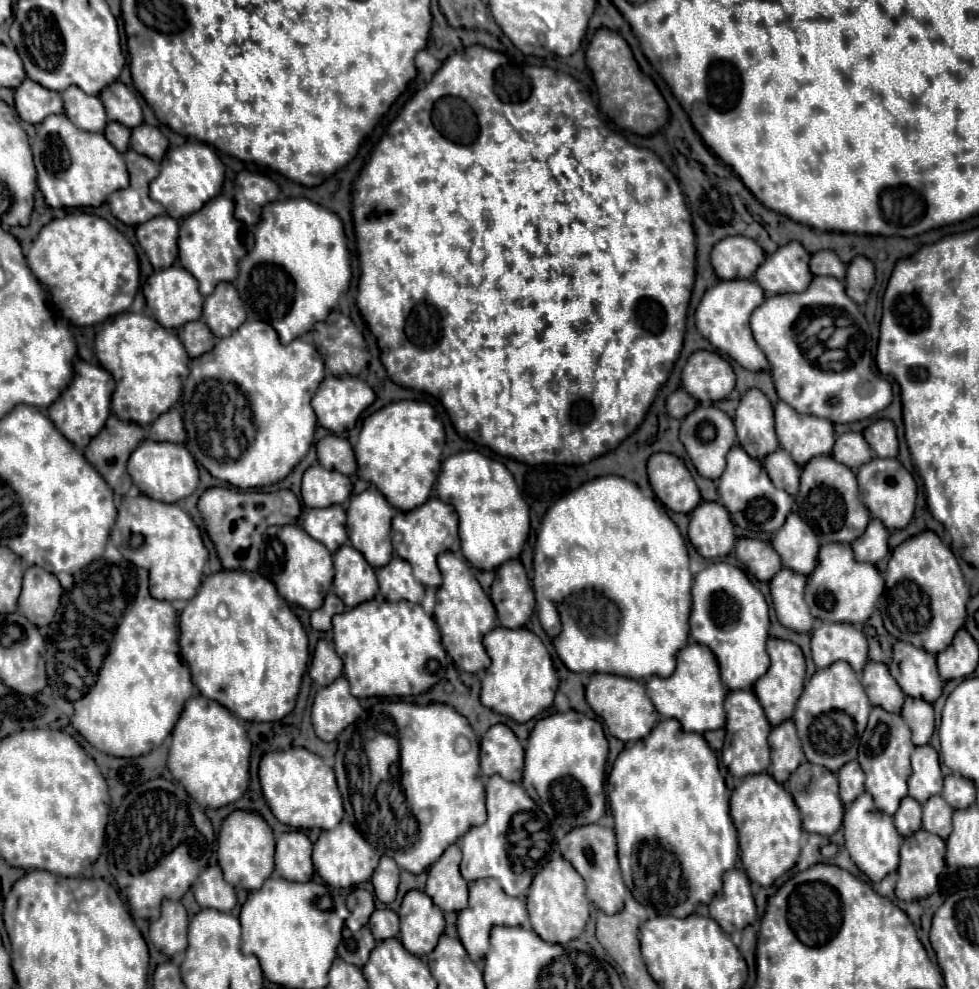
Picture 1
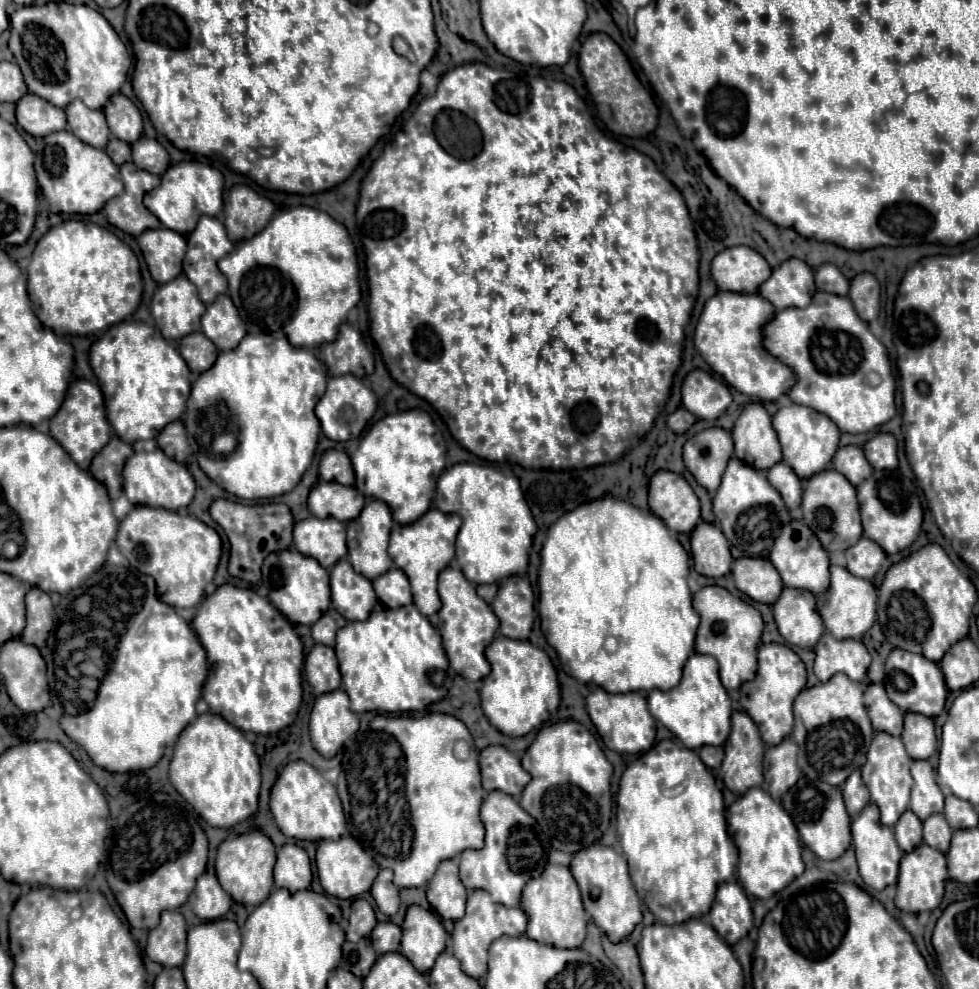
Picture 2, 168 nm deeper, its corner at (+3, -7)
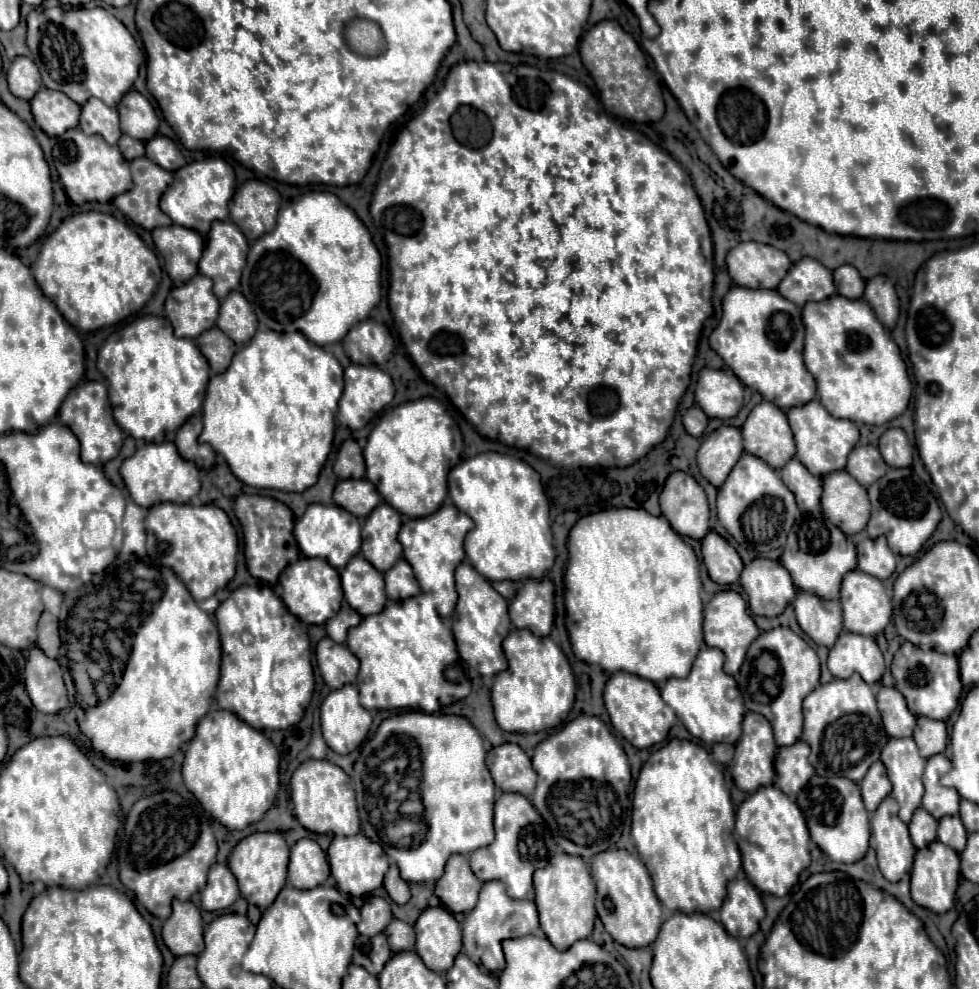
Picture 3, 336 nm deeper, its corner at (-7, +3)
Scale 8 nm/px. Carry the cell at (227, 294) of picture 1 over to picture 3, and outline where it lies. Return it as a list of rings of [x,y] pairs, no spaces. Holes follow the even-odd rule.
[[[230,292],[220,304],[220,316],[216,326],[236,344],[244,346],[256,332],[256,314],[240,292]]]

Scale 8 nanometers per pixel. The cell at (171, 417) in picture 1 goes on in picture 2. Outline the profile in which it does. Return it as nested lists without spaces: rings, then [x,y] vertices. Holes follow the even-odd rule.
[[[180,420],[170,422],[170,426],[166,426],[166,430],[162,430],[162,434],[156,438],[156,442],[168,458],[172,458],[180,464],[184,464],[188,460],[188,456],[192,454],[188,440],[186,440],[184,424]]]

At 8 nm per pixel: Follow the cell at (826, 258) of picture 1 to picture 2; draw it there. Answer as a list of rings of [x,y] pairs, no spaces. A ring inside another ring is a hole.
[[[822,264],[816,270],[816,286],[818,286],[818,290],[832,292],[838,296],[846,296],[850,284],[834,264]]]

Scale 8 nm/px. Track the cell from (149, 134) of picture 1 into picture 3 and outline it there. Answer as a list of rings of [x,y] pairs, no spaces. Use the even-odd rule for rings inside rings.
[[[156,134],[152,140],[146,142],[146,156],[170,172],[174,172],[186,164],[186,160],[184,160],[182,152],[176,148],[176,144],[168,136],[160,136],[160,134]]]

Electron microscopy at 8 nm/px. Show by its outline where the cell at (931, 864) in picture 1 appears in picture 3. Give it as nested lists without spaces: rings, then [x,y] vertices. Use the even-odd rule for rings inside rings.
[[[934,840],[932,844],[928,844],[928,848],[922,848],[916,852],[916,860],[914,860],[914,868],[912,868],[910,894],[918,906],[928,908],[936,914],[950,910],[954,904],[958,880],[960,880],[960,858],[958,858],[956,850]]]

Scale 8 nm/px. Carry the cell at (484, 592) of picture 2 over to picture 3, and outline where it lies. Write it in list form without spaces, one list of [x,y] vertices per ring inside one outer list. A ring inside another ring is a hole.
[[[504,580],[504,582],[492,582],[492,588],[496,588],[496,592],[500,592],[506,600],[512,600],[516,590],[518,590],[520,582],[510,582],[510,580]]]

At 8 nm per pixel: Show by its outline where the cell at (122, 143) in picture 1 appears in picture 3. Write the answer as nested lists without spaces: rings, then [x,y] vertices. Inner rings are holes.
[[[122,136],[118,142],[118,148],[126,160],[134,160],[134,158],[144,156],[144,142],[132,140],[132,136]]]

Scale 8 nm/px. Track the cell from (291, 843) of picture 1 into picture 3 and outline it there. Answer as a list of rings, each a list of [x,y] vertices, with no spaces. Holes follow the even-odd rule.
[[[302,838],[290,848],[288,864],[288,884],[300,890],[316,888],[330,876],[330,866],[322,848],[310,840]]]

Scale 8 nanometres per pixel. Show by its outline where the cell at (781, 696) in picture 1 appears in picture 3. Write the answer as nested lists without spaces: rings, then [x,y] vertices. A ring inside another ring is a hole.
[[[778,626],[760,634],[752,642],[746,660],[736,674],[736,682],[742,692],[744,706],[766,716],[772,724],[776,744],[788,746],[802,734],[802,700],[820,684],[820,660],[806,640],[790,628]]]

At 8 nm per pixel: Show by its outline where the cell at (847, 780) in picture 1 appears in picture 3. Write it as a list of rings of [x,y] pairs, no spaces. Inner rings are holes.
[[[882,762],[872,764],[872,768],[868,770],[868,776],[864,776],[864,780],[860,780],[860,792],[862,792],[866,810],[874,812],[878,808],[878,804],[890,794],[890,790],[892,790],[892,786],[890,786],[890,780],[886,778]]]

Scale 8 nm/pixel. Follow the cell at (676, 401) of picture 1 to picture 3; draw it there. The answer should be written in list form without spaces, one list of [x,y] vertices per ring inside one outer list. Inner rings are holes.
[[[692,406],[686,410],[686,414],[682,416],[682,424],[686,428],[688,434],[692,436],[700,436],[708,424],[708,416],[704,414],[704,410],[700,406]]]

